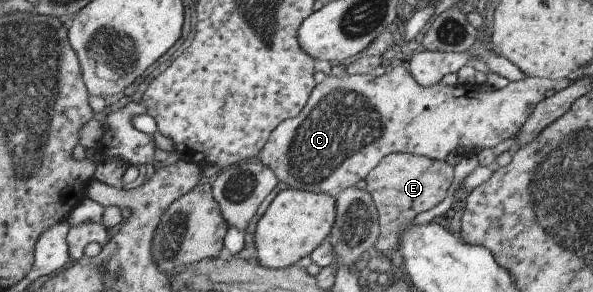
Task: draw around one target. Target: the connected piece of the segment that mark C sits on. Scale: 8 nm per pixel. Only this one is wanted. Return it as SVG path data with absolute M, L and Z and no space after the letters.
M396 62L392 65L392 70L380 76L368 74L353 74L344 75L342 77L335 77L328 75L319 84L315 84L310 91L304 106L300 109L298 116L291 119L283 120L266 139L262 145L255 160L266 165L277 180L286 184L287 187L298 189L301 191L310 191L313 193L326 193L333 199L338 193L341 193L347 188L354 187L357 182L363 178L382 160L383 156L390 153L408 153L411 155L418 155L428 159L437 161L444 161L449 152L470 153L474 148L492 148L499 142L504 142L506 138L510 138L519 131L519 128L525 123L526 117L534 110L535 106L544 100L544 94L548 90L562 90L572 83L569 78L558 77L557 79L541 79L540 77L524 77L514 82L508 82L507 85L501 89L493 89L488 85L463 84L447 86L441 82L429 87L421 87L416 84L416 81L410 76L406 66L403 63Z

